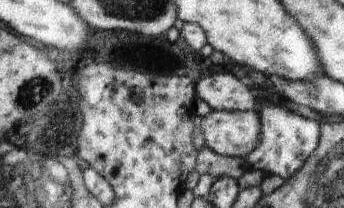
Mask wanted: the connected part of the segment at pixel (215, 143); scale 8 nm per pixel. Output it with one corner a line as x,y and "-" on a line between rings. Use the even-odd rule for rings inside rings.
210,111
203,117
200,132
205,138
205,146
224,156
246,158
259,144
262,138
262,121
259,113
251,111

